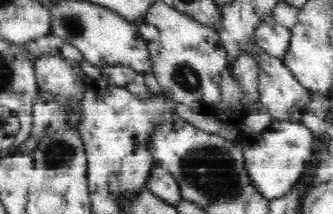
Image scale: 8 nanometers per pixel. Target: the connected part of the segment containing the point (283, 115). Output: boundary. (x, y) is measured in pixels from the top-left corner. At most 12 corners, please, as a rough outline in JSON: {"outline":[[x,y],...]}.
{"outline":[[255,41],[261,103],[279,121],[299,122],[311,101],[293,72]]}

